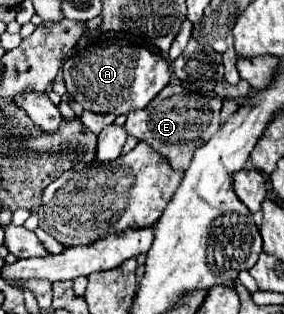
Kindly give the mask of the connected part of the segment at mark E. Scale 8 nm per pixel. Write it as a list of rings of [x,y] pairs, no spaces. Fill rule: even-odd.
[[[169,84],[161,94],[157,94],[157,100],[153,100],[149,108],[143,110],[131,108],[127,114],[125,128],[129,136],[149,142],[153,150],[165,156],[173,168],[187,170],[193,160],[193,152],[199,146],[203,146],[213,134],[217,134],[219,120],[221,120],[221,98],[201,96],[197,92],[187,92],[183,86]]]

